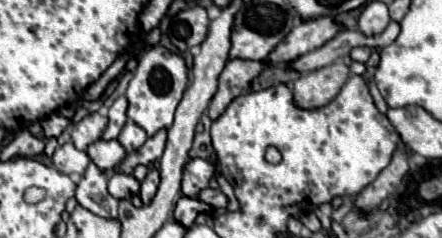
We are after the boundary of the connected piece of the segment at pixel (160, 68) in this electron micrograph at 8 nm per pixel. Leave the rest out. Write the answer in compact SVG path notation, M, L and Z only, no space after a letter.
M153 46L151 50L143 52L139 66L129 82L127 88L127 118L133 120L137 126L141 126L147 136L153 136L157 130L169 128L173 124L173 110L177 108L177 102L181 100L181 94L185 92L185 86L189 84L189 70L185 66L185 60L179 54L173 54L165 50L163 46Z

